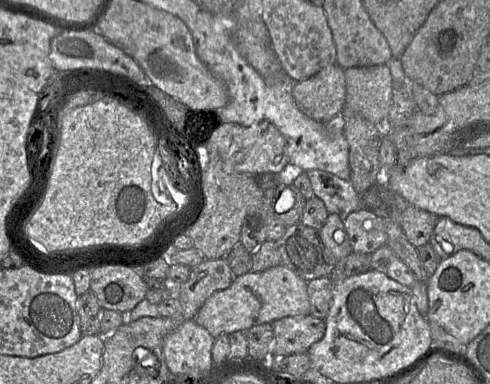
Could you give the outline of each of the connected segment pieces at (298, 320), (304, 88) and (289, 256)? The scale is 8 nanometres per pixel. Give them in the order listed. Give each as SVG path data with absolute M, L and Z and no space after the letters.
M310 314L304 317L285 317L273 322L272 326L274 332L272 357L307 352L312 344L324 337L326 331L325 319L316 318Z
M333 64L294 83L292 96L307 117L317 122L338 120L342 117L346 98L344 69Z
M301 222L288 227L276 244L282 265L306 282L331 277L338 263L333 256L327 254L319 230L305 226Z

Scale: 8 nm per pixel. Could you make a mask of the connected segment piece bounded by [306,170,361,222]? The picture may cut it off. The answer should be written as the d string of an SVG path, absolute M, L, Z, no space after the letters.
M309 170L306 173L314 195L324 202L329 214L339 215L344 222L349 214L361 209L359 194L351 181L323 170Z

